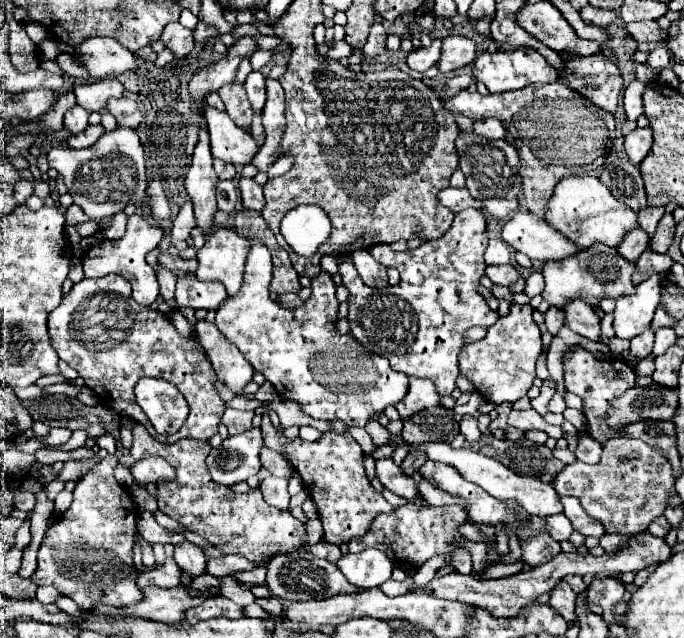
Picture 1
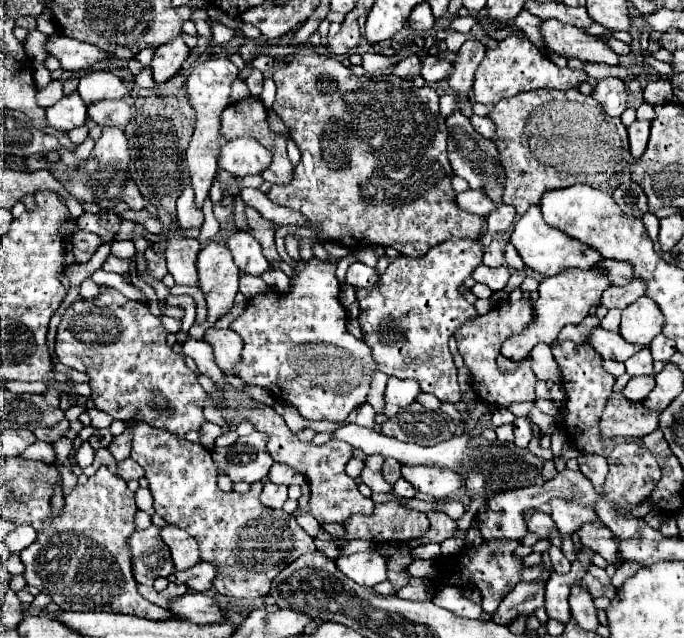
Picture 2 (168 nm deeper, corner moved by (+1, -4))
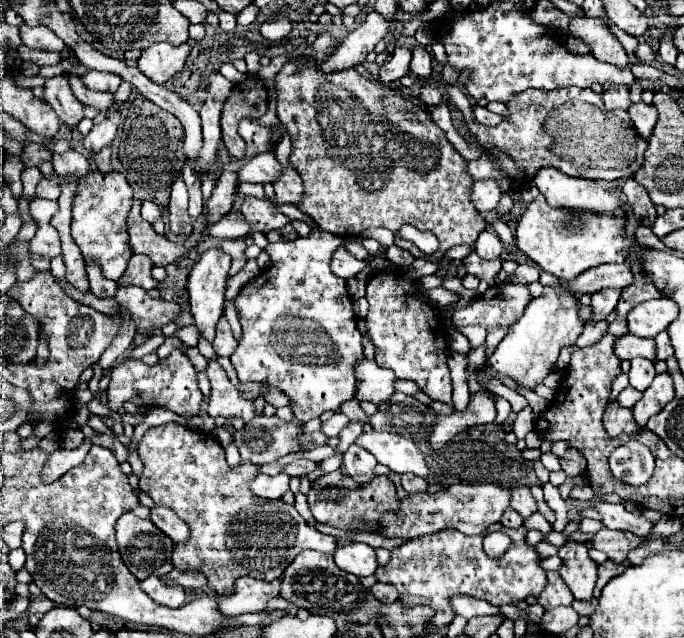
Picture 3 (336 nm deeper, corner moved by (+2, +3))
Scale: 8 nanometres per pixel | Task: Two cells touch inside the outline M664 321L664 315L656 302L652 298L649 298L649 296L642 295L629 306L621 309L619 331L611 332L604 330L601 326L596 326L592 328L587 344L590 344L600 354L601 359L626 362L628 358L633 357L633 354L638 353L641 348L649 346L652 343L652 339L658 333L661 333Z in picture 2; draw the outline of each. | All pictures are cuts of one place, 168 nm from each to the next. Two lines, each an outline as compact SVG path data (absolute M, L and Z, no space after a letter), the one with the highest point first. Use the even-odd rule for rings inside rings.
M642 295L626 308L621 309L619 333L629 344L649 346L652 339L661 333L664 315L656 302Z
M601 326L592 328L587 344L590 344L600 354L601 359L615 360L617 362L626 362L628 358L633 357L633 354L638 353L643 348L640 345L626 342L620 336L619 331L607 331Z

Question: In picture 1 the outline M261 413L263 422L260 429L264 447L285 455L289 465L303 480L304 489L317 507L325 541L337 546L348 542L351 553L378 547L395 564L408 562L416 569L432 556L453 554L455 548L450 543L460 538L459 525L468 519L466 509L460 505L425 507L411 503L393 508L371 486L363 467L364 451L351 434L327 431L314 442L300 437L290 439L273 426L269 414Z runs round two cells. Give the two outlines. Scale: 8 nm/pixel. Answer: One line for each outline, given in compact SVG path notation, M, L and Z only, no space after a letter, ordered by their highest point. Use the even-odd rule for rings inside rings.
M261 413L263 422L260 429L264 447L285 455L289 465L303 480L304 489L317 507L325 541L337 546L350 543L369 530L376 516L394 510L381 493L371 486L363 467L364 451L351 434L327 431L314 442L302 440L300 437L290 439L284 436L283 431L280 432L273 426L269 414Z
M404 504L390 513L382 513L373 519L369 530L363 536L354 538L348 544L351 553L359 553L366 548L380 549L395 564L408 562L416 569L427 560L436 555L451 556L454 547L450 545L453 539L460 538L459 525L467 521L468 513L460 505L452 506L417 506L417 504Z

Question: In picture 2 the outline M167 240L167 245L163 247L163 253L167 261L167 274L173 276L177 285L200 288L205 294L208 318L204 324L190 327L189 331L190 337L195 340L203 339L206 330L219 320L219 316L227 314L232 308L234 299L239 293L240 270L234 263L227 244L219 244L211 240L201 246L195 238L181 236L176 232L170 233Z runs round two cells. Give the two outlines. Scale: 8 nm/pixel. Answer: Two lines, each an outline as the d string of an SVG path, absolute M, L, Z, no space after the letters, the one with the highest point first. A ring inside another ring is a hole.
M176 232L170 233L167 240L167 245L163 247L167 274L173 276L177 285L201 289L196 269L201 244L191 236L181 236Z
M209 241L209 243L203 245L197 256L196 269L198 272L198 282L201 286L201 290L205 294L206 306L208 307L208 318L206 322L201 325L194 325L190 327L190 337L195 340L203 339L204 333L210 327L212 327L219 316L223 316L229 312L230 308L238 295L239 285L239 268L234 263L232 253L228 249L227 244L219 244L218 242Z

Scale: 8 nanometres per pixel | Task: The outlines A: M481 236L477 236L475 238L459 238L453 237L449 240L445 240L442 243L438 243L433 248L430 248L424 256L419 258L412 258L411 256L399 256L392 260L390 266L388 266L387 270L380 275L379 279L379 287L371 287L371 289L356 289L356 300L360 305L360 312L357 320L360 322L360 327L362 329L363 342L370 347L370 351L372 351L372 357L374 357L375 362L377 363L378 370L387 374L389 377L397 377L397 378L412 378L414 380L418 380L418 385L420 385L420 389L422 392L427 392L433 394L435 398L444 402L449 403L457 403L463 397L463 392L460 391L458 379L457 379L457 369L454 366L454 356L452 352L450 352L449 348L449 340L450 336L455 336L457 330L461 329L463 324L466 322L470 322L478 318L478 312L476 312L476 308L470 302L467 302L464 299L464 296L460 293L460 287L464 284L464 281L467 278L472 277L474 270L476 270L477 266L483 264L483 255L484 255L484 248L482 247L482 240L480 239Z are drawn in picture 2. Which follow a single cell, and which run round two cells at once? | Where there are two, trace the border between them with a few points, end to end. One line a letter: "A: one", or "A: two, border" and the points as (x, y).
A: one

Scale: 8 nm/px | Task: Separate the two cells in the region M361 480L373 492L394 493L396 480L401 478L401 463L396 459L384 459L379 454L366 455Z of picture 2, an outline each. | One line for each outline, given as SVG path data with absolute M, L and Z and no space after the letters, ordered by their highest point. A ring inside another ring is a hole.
M379 454L366 455L366 458L363 461L365 466L361 471L362 474L360 474L360 477L363 483L370 488L372 493L394 493L393 485L386 480L382 471L382 465L385 462L383 456L380 456Z
M385 459L382 471L386 480L394 485L396 480L401 478L401 463L396 459Z

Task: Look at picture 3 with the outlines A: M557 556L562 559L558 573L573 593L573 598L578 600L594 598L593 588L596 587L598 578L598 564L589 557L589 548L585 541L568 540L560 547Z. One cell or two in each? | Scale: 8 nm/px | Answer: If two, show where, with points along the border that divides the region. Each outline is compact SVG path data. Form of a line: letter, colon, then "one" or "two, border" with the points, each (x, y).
A: one

